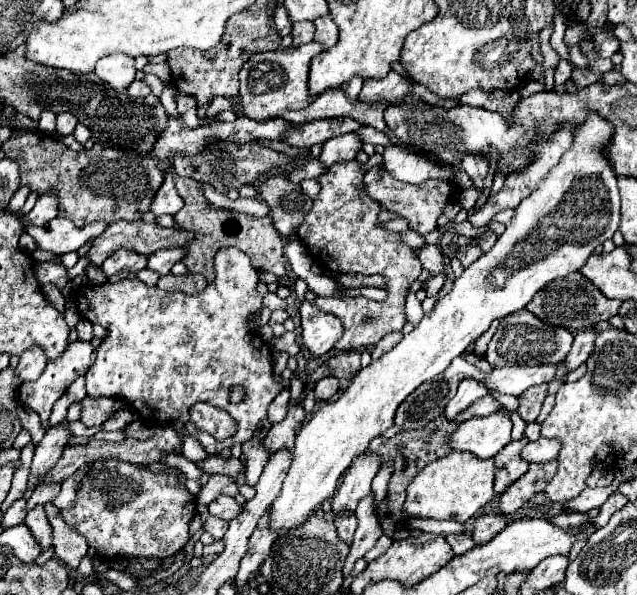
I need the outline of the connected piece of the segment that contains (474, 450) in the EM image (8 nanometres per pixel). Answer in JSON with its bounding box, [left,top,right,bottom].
[448,413,512,459]

